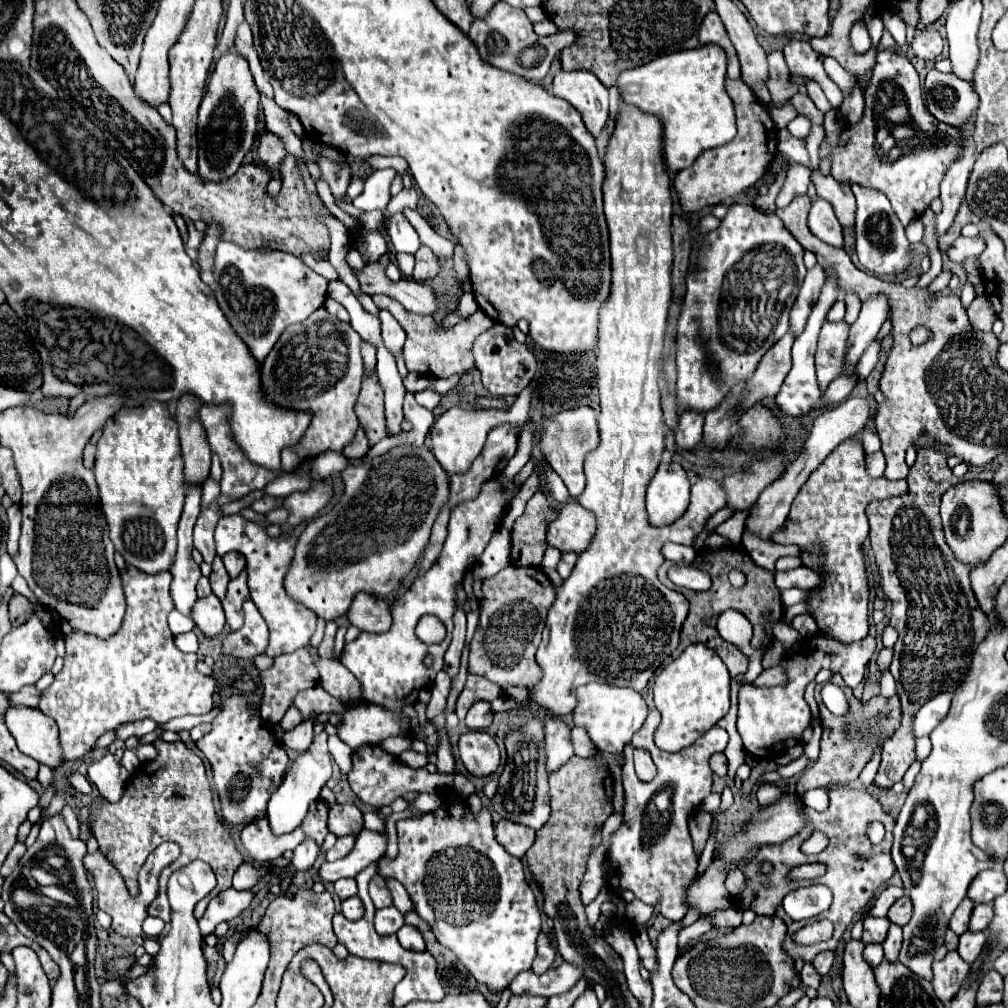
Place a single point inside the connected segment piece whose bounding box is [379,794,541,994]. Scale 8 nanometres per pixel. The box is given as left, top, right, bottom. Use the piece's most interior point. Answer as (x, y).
(473, 893)

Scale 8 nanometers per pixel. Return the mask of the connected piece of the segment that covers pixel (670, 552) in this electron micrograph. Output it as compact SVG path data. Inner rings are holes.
M667 542L661 548L661 554L663 554L665 560L671 560L675 564L691 564L695 560L695 550L691 546L673 544L673 542Z

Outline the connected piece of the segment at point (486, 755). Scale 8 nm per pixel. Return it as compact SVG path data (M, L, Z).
M471 730L459 738L459 756L471 776L489 776L499 766L499 748L483 730Z

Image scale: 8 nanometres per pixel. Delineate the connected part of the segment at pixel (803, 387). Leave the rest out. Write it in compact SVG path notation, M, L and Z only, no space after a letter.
M827 280L825 286L823 286L823 292L817 300L817 304L813 306L813 312L807 320L807 326L803 330L803 334L793 342L793 350L791 350L791 358L793 358L793 368L789 370L779 394L775 396L775 404L777 404L777 410L783 414L783 416L801 416L801 414L807 414L811 404L817 402L817 396L819 396L819 386L817 386L817 380L815 380L815 366L813 366L813 354L815 354L815 348L817 348L817 336L819 336L819 330L821 330L821 324L825 322L825 314L831 310L831 306L835 304L839 296L839 288L837 284L833 284L833 280Z

